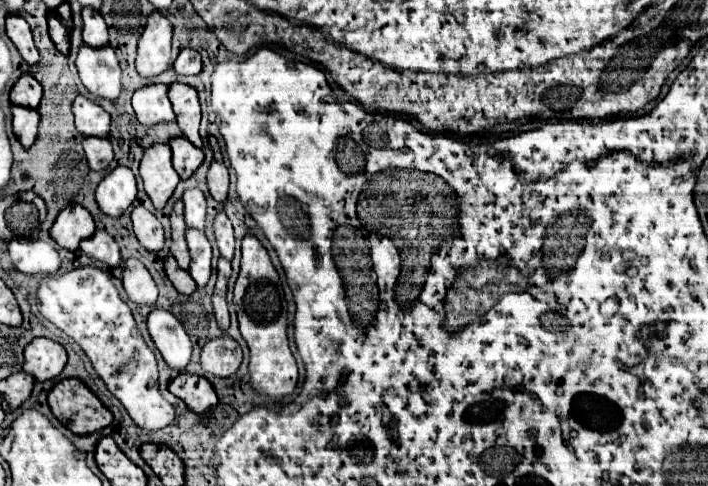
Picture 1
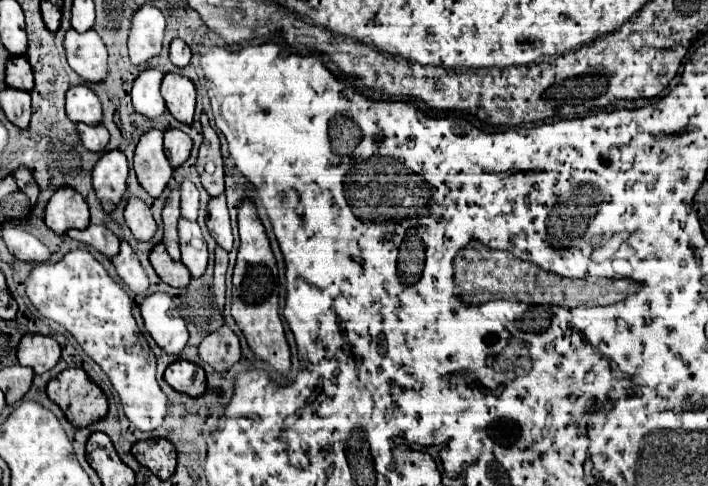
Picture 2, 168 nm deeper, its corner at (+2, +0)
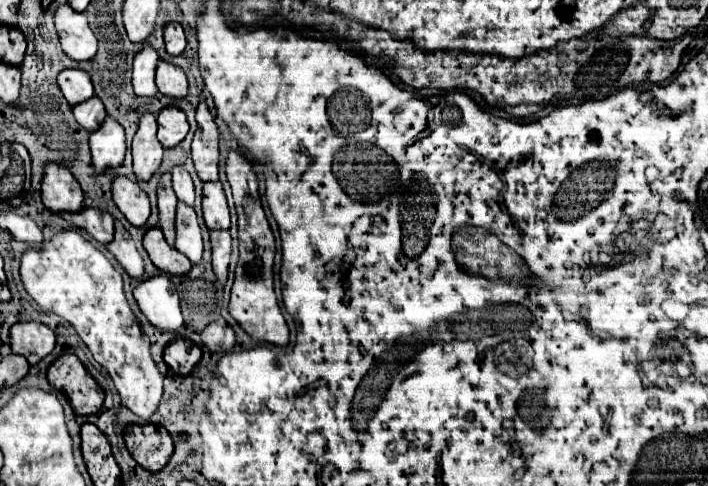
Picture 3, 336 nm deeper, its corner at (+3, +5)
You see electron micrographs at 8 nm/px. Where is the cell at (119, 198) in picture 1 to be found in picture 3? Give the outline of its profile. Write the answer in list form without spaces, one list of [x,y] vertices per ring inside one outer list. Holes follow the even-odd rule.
[[[106,117],[104,125],[90,135],[90,149],[92,165],[98,173],[106,169],[118,169],[124,163],[126,155],[124,129],[120,129],[120,125],[116,125],[114,119]]]

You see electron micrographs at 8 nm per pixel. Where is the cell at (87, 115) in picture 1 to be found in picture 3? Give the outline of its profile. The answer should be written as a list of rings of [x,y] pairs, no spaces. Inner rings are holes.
[[[64,69],[58,77],[58,85],[70,107],[88,101],[94,95],[94,87],[90,75],[82,69]]]

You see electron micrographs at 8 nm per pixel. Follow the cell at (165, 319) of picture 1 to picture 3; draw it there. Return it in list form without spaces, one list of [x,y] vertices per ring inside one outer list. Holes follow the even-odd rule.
[[[156,275],[134,289],[134,299],[146,319],[162,333],[180,331],[184,325],[176,285],[168,275]]]

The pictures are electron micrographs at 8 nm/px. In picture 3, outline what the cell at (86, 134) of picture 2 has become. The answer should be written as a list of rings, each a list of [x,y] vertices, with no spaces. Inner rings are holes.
[[[92,97],[82,105],[74,105],[74,117],[80,123],[80,127],[84,127],[88,133],[94,133],[96,129],[102,127],[106,119],[106,111],[102,101],[98,97]]]

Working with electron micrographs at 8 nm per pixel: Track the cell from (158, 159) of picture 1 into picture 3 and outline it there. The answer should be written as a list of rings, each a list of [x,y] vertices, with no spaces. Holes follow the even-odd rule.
[[[144,115],[140,119],[140,127],[132,139],[132,157],[134,157],[134,173],[140,181],[148,181],[162,163],[164,147],[156,139],[156,117]]]

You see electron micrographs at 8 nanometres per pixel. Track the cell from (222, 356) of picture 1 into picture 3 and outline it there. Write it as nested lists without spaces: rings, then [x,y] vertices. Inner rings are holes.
[[[220,317],[214,323],[210,323],[202,331],[202,343],[212,351],[212,353],[226,353],[232,351],[236,345],[236,335],[232,327]]]

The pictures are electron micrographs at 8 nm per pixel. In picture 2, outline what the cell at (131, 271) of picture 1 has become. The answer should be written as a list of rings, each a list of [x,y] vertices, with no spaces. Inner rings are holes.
[[[123,240],[121,242],[121,252],[111,258],[113,266],[119,274],[119,278],[135,292],[135,294],[145,294],[149,288],[149,280],[147,274],[143,270],[143,266],[139,264],[139,258],[135,256],[135,252],[131,250],[131,246]]]

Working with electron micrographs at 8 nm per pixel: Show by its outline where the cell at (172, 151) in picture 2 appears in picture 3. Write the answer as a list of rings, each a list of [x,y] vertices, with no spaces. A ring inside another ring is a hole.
[[[168,107],[168,109],[160,111],[160,115],[158,115],[158,141],[166,149],[182,143],[186,133],[188,133],[188,121],[180,109]]]

